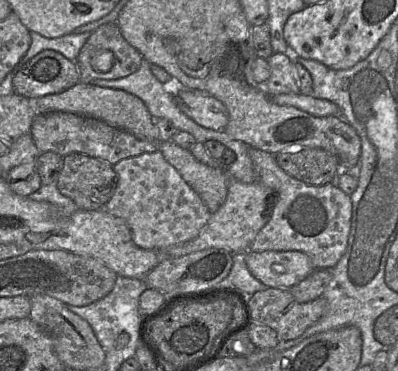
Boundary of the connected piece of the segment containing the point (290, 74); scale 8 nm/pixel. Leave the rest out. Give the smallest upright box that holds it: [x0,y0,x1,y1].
[262,53,300,96]

